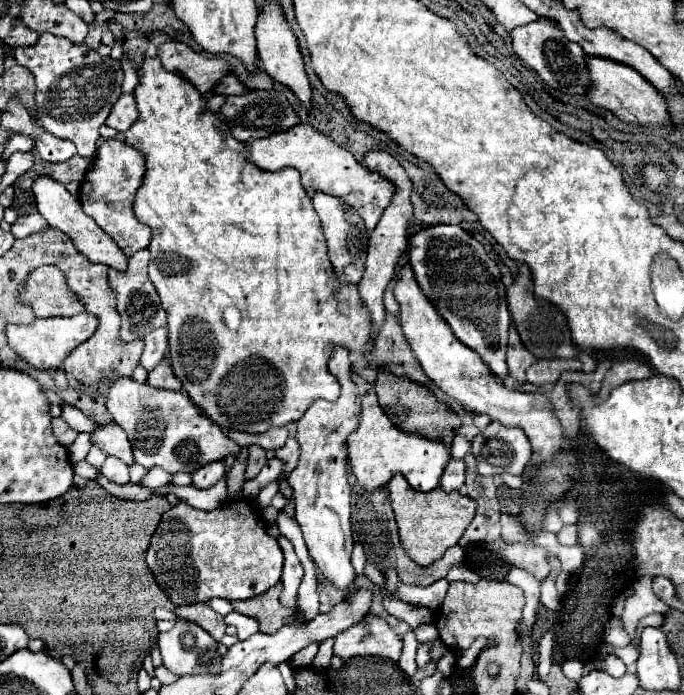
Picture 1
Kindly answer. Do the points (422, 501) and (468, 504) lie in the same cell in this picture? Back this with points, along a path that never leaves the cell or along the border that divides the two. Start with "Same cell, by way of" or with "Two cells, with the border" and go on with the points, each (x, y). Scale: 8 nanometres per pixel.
Same cell, by way of (423, 509), (470, 511)

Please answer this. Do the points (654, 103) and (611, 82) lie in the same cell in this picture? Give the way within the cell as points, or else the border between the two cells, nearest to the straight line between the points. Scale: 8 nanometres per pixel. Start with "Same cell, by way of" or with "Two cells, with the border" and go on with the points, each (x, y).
Same cell, by way of (632, 92)

